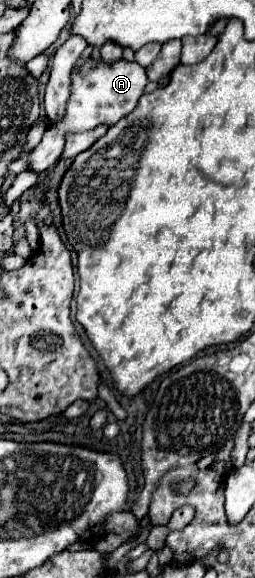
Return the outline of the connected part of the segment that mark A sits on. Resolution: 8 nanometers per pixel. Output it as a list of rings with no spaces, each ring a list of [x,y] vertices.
[[[88,58],[80,68],[72,70],[72,84],[70,84],[66,116],[58,124],[48,126],[42,142],[34,148],[34,152],[28,160],[28,168],[36,170],[36,172],[44,172],[52,164],[56,164],[56,160],[60,160],[60,156],[62,156],[68,134],[86,132],[100,124],[108,124],[108,126],[116,124],[122,116],[130,114],[136,108],[138,98],[144,94],[146,84],[148,84],[146,68],[140,66],[138,62],[128,62],[122,58],[122,60],[108,64],[104,60],[96,62],[96,60]]]

